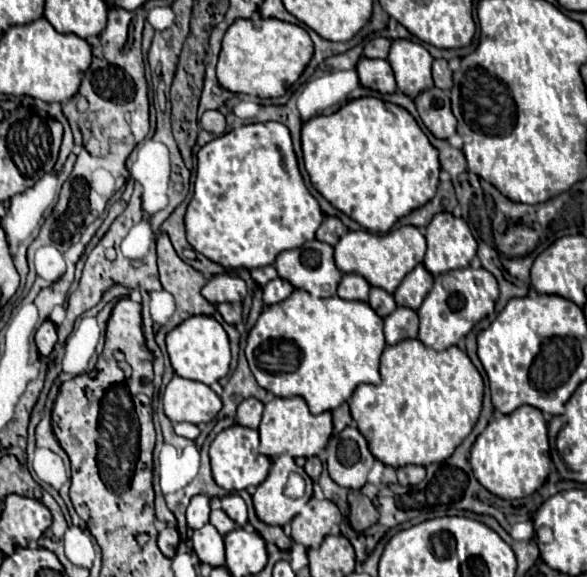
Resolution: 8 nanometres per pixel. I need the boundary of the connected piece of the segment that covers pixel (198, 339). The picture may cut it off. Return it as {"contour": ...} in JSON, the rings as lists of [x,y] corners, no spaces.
{"contour":[[[191,316],[191,320],[185,320],[175,330],[171,330],[167,334],[167,352],[175,374],[187,380],[211,386],[229,372],[229,362],[231,362],[229,338],[223,326],[213,316]]]}

